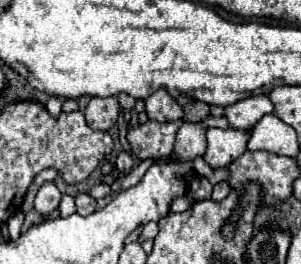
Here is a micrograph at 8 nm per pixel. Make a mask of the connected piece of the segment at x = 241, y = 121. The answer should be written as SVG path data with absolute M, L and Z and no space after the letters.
M254 95L234 105L228 105L224 109L230 121L230 127L234 129L252 129L266 113L272 113L272 111L274 111L274 105L268 95Z

